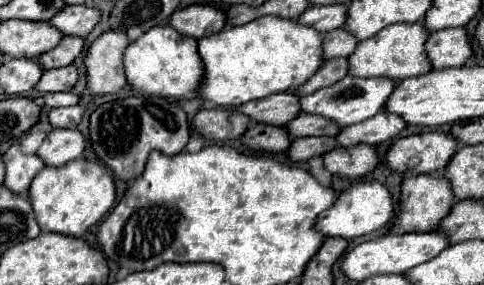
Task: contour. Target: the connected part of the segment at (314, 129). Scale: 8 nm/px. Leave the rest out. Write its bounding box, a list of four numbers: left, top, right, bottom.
[284,112,340,140]

